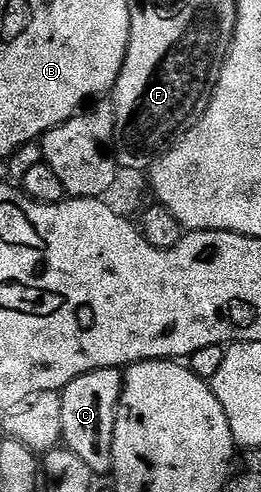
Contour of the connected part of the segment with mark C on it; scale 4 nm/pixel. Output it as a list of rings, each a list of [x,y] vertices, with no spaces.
[[[99,368],[95,372],[87,372],[83,376],[71,380],[71,384],[67,384],[64,390],[60,391],[63,400],[63,432],[61,433],[61,440],[64,449],[75,452],[75,456],[79,456],[79,460],[83,460],[83,464],[87,464],[87,468],[91,468],[94,475],[97,476],[101,476],[101,474],[108,475],[113,468],[115,416],[119,408],[124,383],[125,375],[120,369]]]

